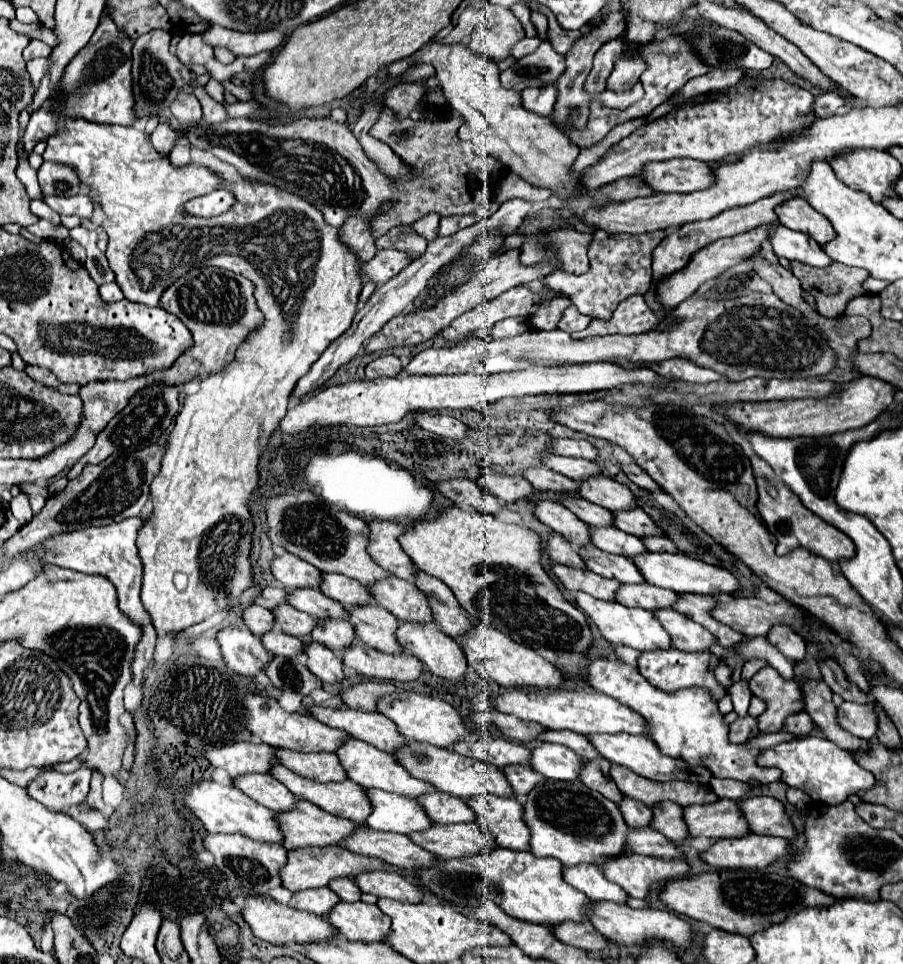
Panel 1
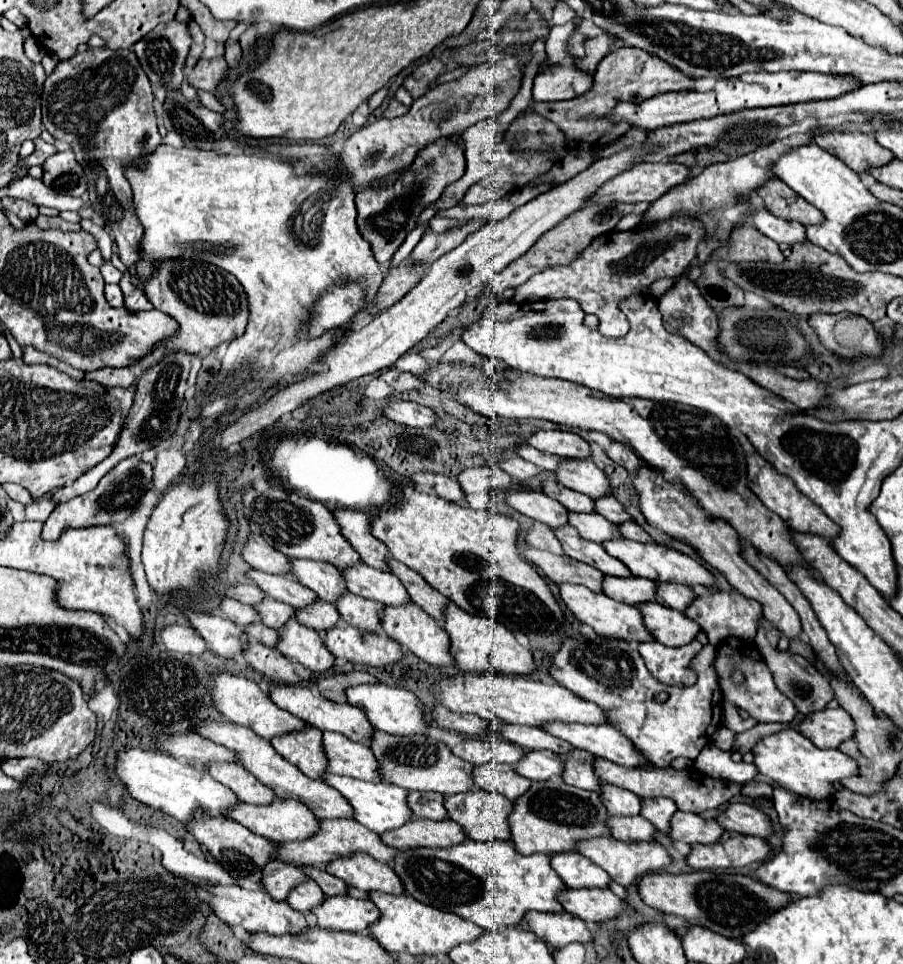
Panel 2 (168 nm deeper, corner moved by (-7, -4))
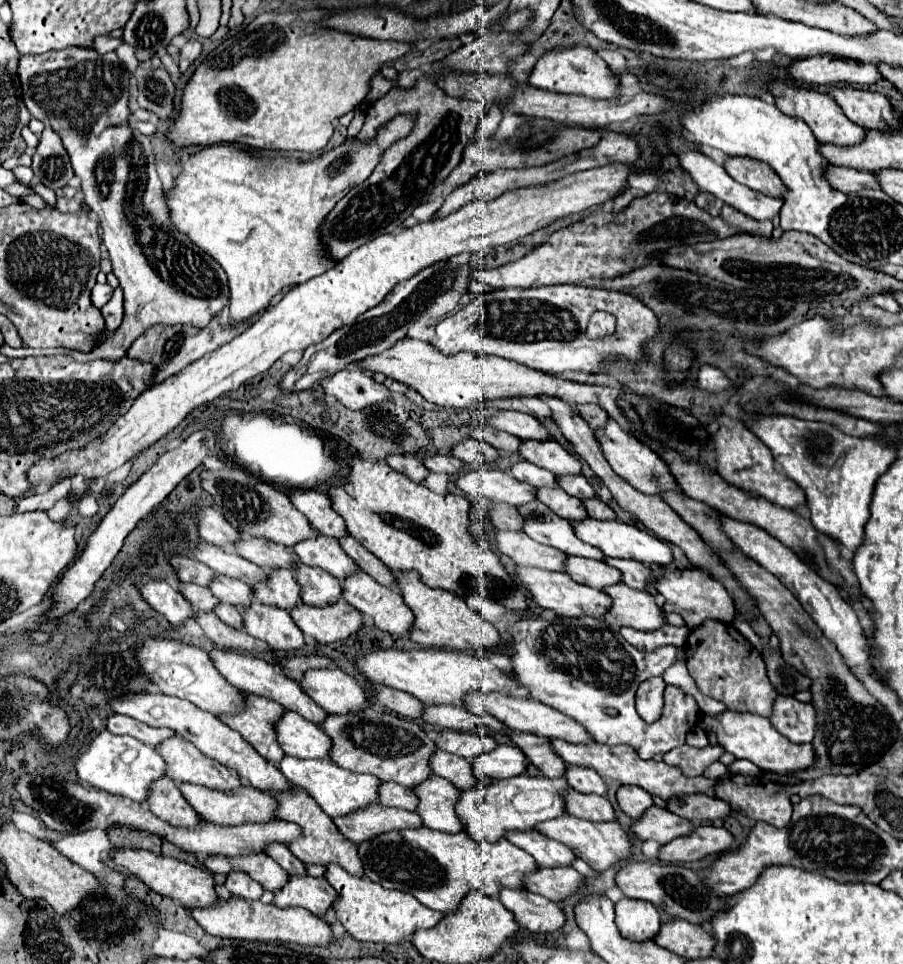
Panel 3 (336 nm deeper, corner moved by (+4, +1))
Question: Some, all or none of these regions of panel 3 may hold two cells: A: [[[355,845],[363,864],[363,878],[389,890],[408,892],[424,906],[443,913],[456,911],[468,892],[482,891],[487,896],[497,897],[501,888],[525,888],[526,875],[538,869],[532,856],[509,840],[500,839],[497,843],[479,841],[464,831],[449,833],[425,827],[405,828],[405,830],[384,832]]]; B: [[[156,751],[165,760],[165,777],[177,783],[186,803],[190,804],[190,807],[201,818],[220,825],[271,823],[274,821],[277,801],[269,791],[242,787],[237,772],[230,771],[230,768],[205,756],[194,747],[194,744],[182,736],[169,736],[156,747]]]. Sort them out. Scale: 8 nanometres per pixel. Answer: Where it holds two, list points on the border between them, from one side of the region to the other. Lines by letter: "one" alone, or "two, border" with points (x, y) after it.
A: one
B: two, border (179, 785), (182, 781), (190, 781), (218, 790), (241, 787)

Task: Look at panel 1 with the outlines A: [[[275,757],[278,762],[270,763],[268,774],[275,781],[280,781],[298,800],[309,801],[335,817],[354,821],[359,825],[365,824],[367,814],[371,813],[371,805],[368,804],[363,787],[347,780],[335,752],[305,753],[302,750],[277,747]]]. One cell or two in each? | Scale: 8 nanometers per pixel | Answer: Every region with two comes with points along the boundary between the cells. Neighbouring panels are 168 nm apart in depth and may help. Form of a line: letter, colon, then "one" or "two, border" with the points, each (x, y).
A: two, border (278, 762), (280, 761), (302, 776), (318, 781), (346, 780)

